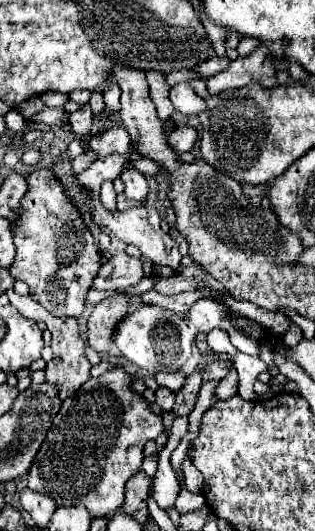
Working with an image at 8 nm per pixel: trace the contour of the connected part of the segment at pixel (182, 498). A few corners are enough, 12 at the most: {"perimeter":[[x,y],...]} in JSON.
{"perimeter":[[181,491],[175,507],[180,514],[199,510],[205,505],[203,494]]}

